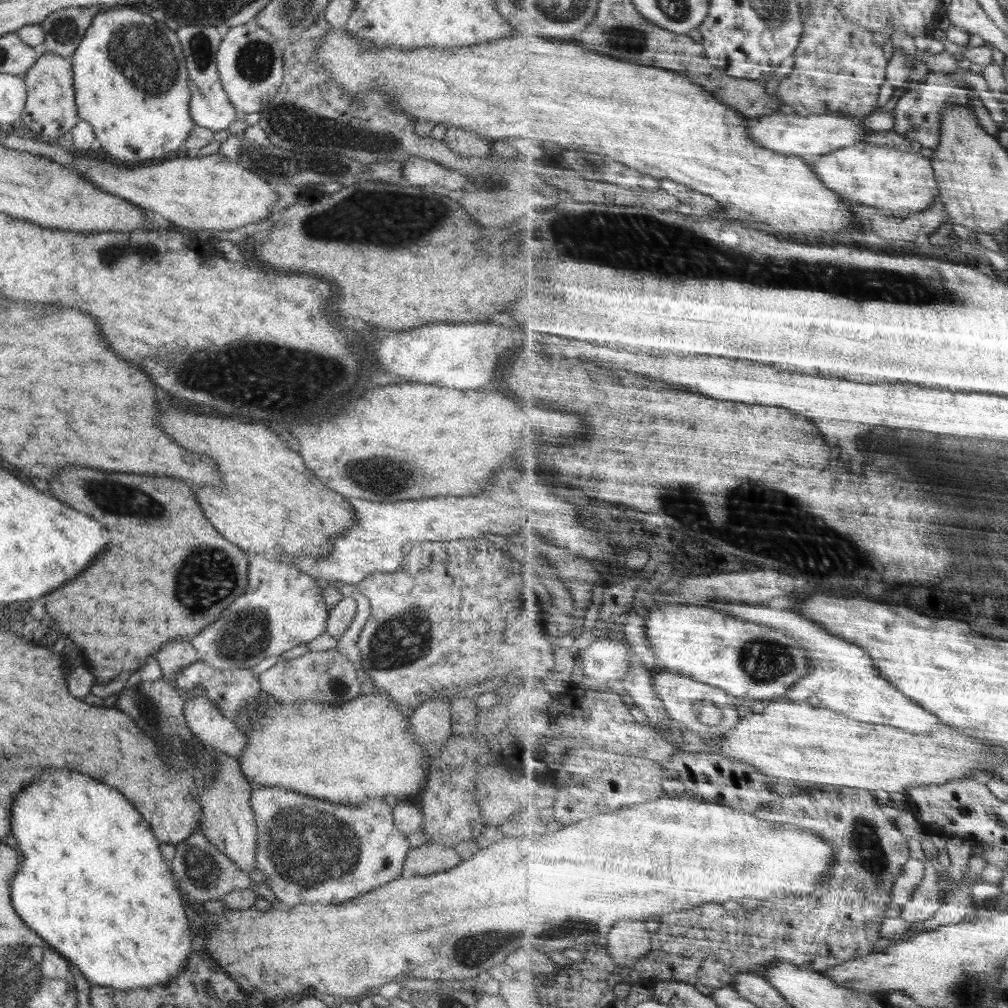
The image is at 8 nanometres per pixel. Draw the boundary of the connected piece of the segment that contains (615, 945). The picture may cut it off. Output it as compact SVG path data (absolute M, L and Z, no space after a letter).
M630 920L616 925L606 942L613 959L626 973L653 949L654 937L645 922Z

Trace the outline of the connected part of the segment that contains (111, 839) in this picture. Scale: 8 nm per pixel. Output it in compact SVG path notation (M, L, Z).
M44 770L42 776L38 776L34 784L24 788L16 796L10 815L12 815L11 834L18 843L17 849L23 854L21 865L11 878L12 907L28 928L32 928L42 940L46 940L50 946L58 950L58 953L77 966L92 985L116 990L148 988L164 984L172 980L178 972L182 972L186 958L189 958L190 951L194 948L194 942L191 939L192 932L188 932L190 926L188 926L186 910L182 904L188 903L189 900L174 879L169 861L162 856L162 851L160 851L162 844L154 837L148 823L136 811L136 807L128 801L128 798L118 790L92 780L90 776L82 776L70 770Z

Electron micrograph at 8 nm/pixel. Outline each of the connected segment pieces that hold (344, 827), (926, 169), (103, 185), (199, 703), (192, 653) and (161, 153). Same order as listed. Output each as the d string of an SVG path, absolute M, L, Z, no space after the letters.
M279 787L254 789L250 807L258 833L257 868L266 876L265 884L279 900L279 906L320 903L340 906L403 876L403 866L412 850L408 836L394 824L391 807L382 799L366 798L362 804L330 803Z
M862 142L815 158L812 163L826 186L838 190L844 198L856 200L858 204L876 206L891 214L907 217L928 210L941 196L932 159L920 152Z
M56 145L46 155L50 159L59 159L72 170L77 170L94 186L100 186L100 190L126 198L136 206L160 214L168 222L174 222L190 230L234 230L244 224L260 222L270 214L274 202L278 202L278 193L270 186L270 182L258 178L252 170L246 170L246 167L241 167L219 152L201 158L194 154L176 157L144 168L128 168L126 164L117 166L109 162L92 162L90 158L82 158L82 156L86 154L80 152L73 154L67 151L61 153Z
M208 697L185 699L184 714L195 738L206 747L239 757L247 745L245 732L238 729Z
M176 637L173 641L165 642L154 654L159 662L163 679L174 686L175 674L181 671L181 668L199 660L197 650L192 648L192 644L184 638Z
M105 8L92 19L86 36L71 57L78 116L92 126L98 149L121 161L142 162L163 159L184 146L196 124L189 107L192 94L186 59L174 30L132 8Z

